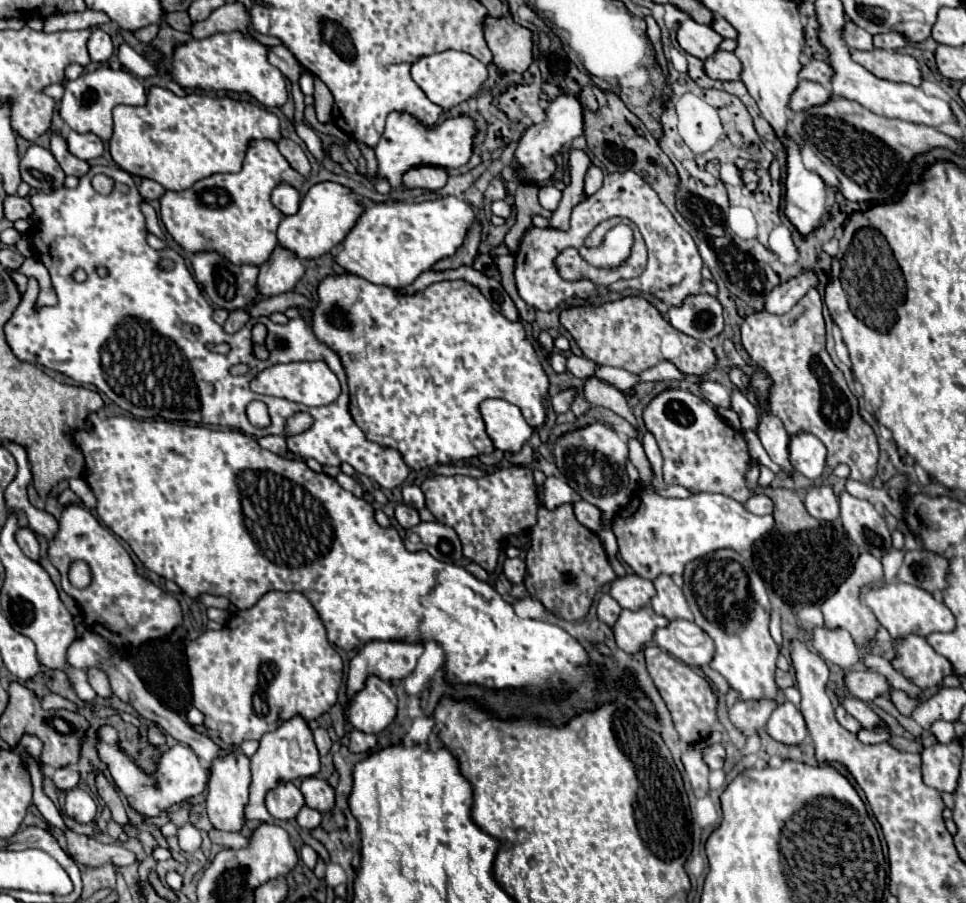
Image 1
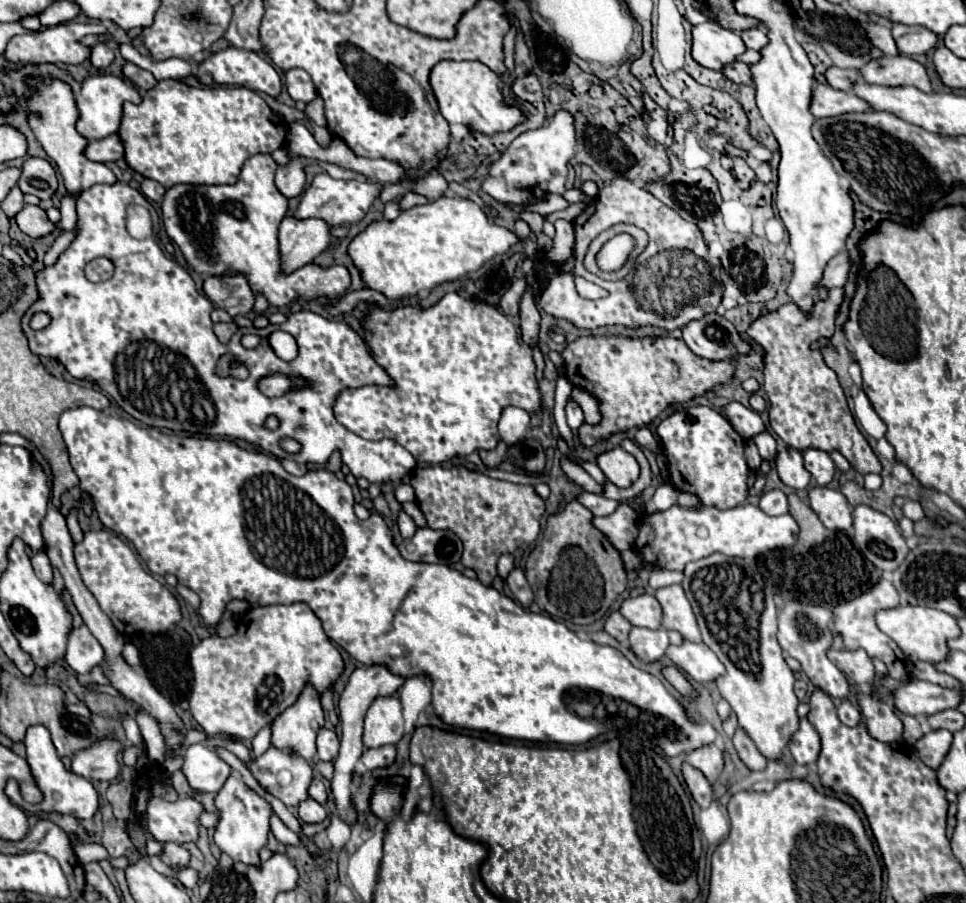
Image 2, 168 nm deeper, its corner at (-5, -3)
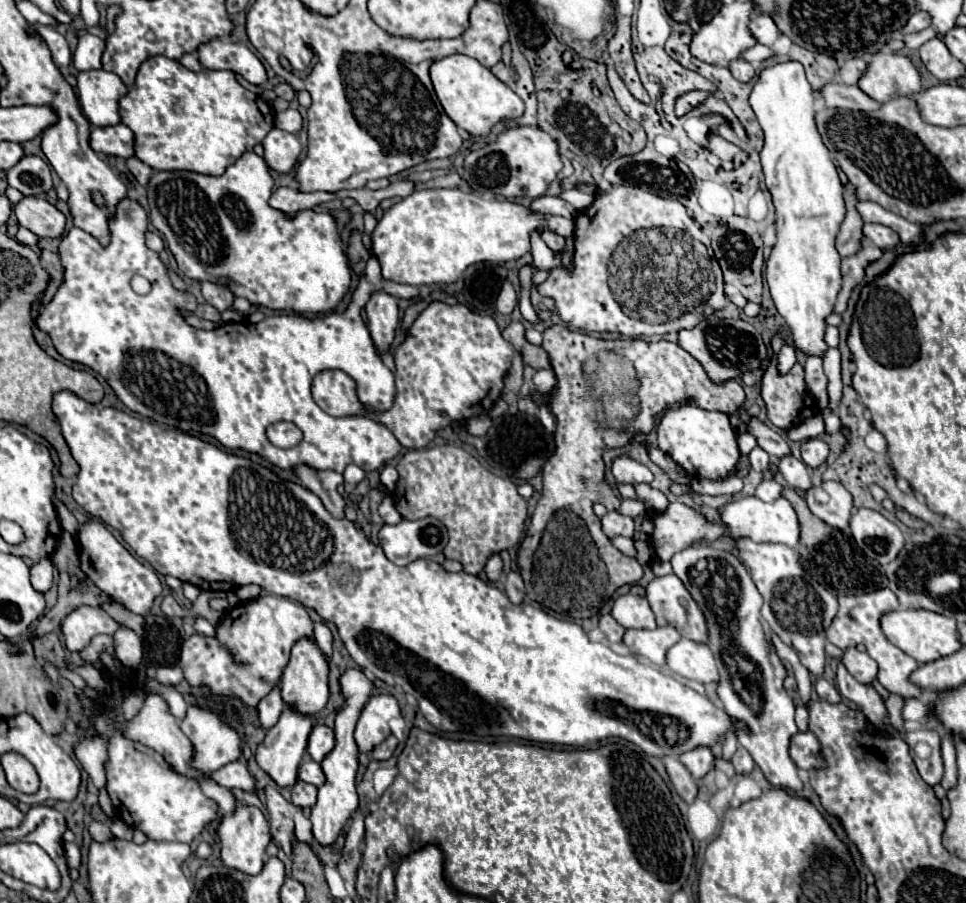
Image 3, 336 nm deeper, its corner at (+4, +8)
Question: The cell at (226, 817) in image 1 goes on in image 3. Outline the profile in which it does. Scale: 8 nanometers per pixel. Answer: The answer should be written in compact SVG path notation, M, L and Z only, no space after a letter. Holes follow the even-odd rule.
M237 805L233 813L221 817L217 835L221 841L221 859L227 867L239 869L249 875L255 875L263 869L263 855L265 855L267 843L271 841L271 835L269 835L269 823L261 813L261 809L253 805Z

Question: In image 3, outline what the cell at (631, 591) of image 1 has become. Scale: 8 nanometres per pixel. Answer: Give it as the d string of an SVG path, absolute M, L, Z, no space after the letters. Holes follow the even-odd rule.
M621 595L615 599L611 615L625 627L625 629L655 629L655 615L651 605L645 597L639 595Z

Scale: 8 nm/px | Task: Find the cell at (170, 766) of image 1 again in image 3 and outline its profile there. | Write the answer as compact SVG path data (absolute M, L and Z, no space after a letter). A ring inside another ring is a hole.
M199 707L187 709L187 717L181 721L181 731L193 741L193 769L201 773L217 771L241 755L237 731L223 725L211 711Z

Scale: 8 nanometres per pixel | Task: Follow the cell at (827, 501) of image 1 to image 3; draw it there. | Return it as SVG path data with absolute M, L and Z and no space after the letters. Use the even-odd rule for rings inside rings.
M823 481L817 487L809 487L805 499L811 513L823 519L827 525L837 529L845 529L849 525L853 499L841 483Z

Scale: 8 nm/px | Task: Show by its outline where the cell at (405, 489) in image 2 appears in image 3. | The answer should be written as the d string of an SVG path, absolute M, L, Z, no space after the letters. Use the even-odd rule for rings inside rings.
M385 465L383 471L381 471L381 485L387 487L387 493L389 495L393 493L395 483L397 483L397 469L393 465Z

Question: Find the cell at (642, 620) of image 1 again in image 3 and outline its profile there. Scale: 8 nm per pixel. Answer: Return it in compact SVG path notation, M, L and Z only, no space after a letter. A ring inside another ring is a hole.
M657 627L657 629L627 629L623 643L631 649L631 653L639 653L653 661L655 665L665 663L667 649L677 643L681 635L673 627Z

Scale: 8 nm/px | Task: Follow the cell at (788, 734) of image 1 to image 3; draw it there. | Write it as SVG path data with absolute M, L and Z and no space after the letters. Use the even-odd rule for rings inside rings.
M799 731L797 735L793 735L793 741L789 745L789 755L797 767L819 769L819 767L825 767L825 761L819 755L821 753L819 749L821 749L821 745L819 745L817 737L813 737L813 733Z

